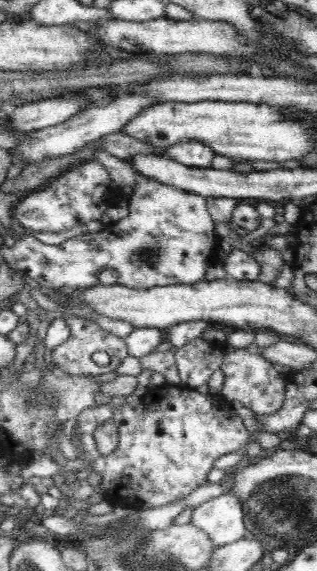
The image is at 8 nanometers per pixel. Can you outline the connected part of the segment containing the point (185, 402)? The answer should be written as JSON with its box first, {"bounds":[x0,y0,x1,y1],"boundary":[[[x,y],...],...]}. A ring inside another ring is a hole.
{"bounds":[71,384,250,509],"boundary":[[[164,384],[160,387],[154,388],[147,387],[146,393],[142,394],[142,398],[137,406],[131,406],[131,404],[128,403],[121,406],[115,406],[111,403],[107,405],[94,406],[85,409],[74,421],[71,422],[71,424],[73,424],[73,422],[77,424],[77,428],[75,428],[75,430],[79,440],[75,441],[75,438],[71,437],[72,444],[74,444],[75,448],[78,450],[78,457],[86,460],[86,468],[92,470],[92,472],[94,472],[92,474],[101,476],[100,485],[104,490],[103,498],[107,499],[107,502],[111,502],[114,507],[117,505],[123,505],[133,509],[139,509],[140,507],[145,506],[149,506],[150,509],[160,508],[161,506],[166,506],[175,502],[175,500],[189,496],[189,494],[195,492],[199,486],[203,486],[203,484],[208,482],[207,474],[213,470],[213,466],[215,466],[217,458],[221,458],[223,454],[233,454],[233,452],[241,450],[241,448],[247,444],[247,440],[249,440],[250,436],[250,432],[245,429],[245,425],[243,425],[241,417],[235,413],[235,409],[231,403],[227,402],[222,395],[213,395],[211,393],[202,394],[199,393],[197,389],[171,384]],[[107,420],[113,420],[115,424],[118,424],[119,441],[117,447],[110,454],[103,455],[97,451],[97,445],[95,445],[93,432],[95,432],[95,430],[97,430],[103,422],[107,422]]]}

